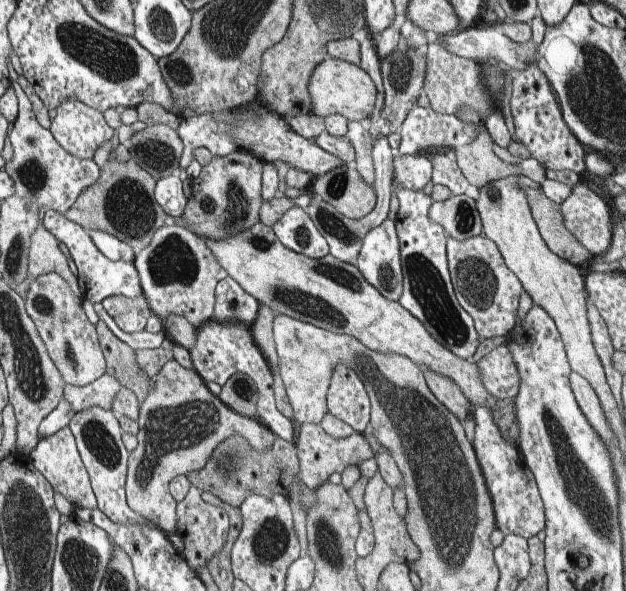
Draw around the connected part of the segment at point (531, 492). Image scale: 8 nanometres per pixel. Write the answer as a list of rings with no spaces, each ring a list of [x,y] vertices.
[[[476,408],[473,418],[475,438],[472,444],[492,497],[496,527],[502,534],[529,539],[544,530],[546,522],[544,503],[532,471],[525,464],[525,458],[518,448],[503,437],[489,408]]]

